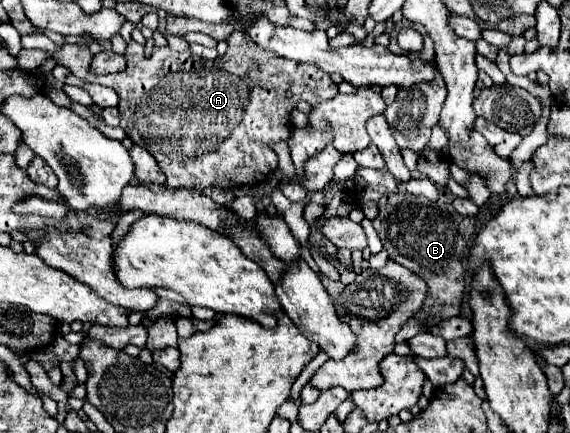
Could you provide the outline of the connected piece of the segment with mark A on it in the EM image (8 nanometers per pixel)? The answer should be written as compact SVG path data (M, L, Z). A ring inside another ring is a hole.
M233 33L229 39L229 49L223 57L215 61L201 59L191 51L175 53L169 47L155 49L149 57L143 51L143 45L129 41L125 57L127 69L113 75L93 75L89 71L89 49L81 45L61 45L55 53L47 53L41 49L21 49L17 59L19 69L35 71L45 59L55 57L61 65L65 65L77 79L87 83L99 83L115 89L119 95L119 113L121 113L121 129L127 137L133 139L135 145L141 145L151 151L157 159L159 167L167 177L169 187L221 187L233 189L239 185L261 185L269 179L269 175L277 167L277 153L273 151L273 143L279 143L289 137L289 113L297 107L299 101L307 103L323 103L337 95L337 83L329 77L329 73L321 71L315 65L305 63L273 63L273 53L255 45L247 33Z

